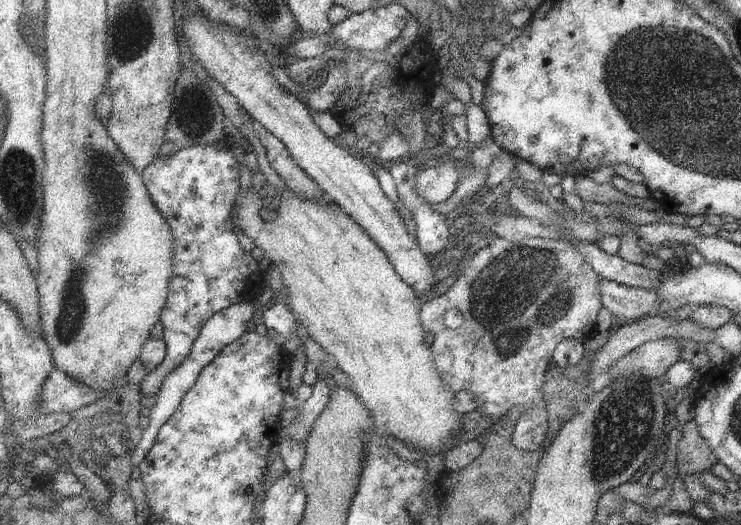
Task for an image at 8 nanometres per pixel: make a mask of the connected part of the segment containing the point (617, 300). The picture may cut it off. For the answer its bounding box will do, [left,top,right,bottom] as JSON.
[598,278,663,318]

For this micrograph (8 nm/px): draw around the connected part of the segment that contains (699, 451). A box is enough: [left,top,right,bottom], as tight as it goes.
[675,421,719,474]

